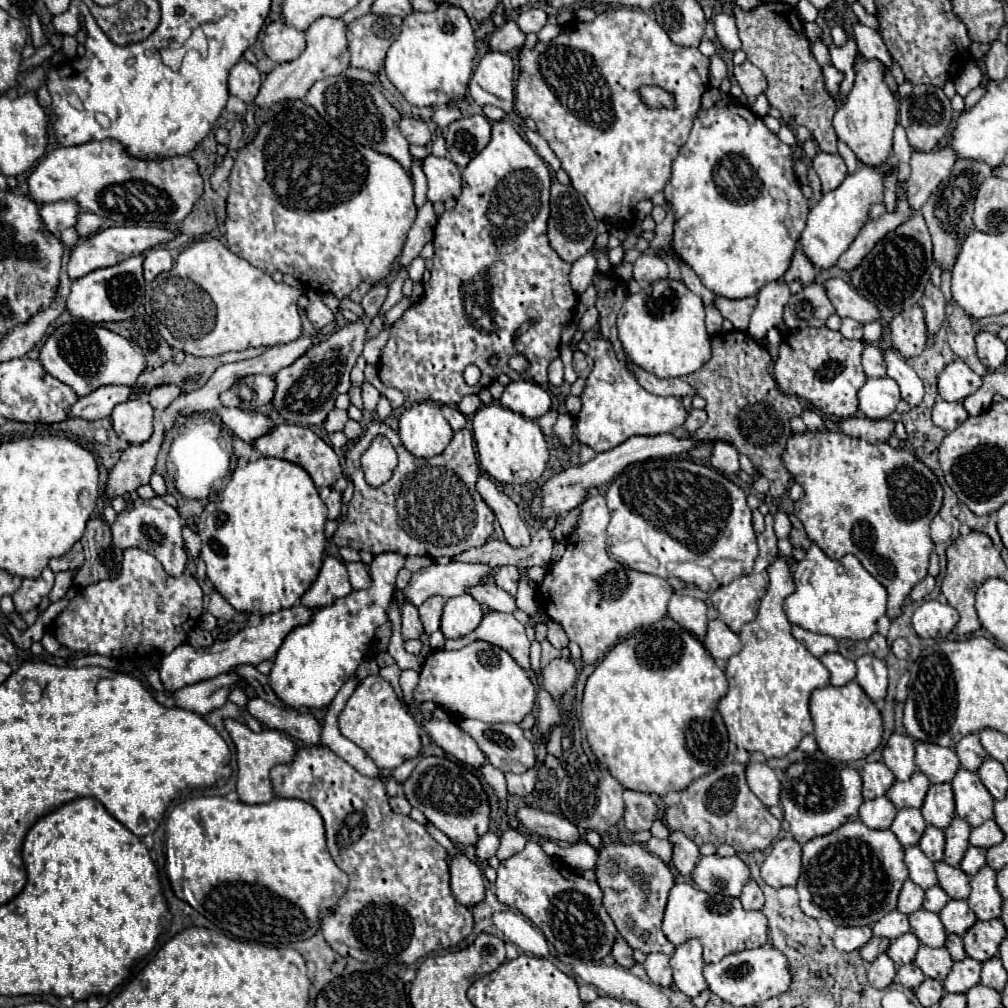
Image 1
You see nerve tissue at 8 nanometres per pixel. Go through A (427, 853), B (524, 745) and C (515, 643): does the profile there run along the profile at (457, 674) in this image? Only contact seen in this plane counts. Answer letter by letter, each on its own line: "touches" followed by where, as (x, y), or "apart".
A: apart
B: touches (487, 722)
C: touches (493, 645)

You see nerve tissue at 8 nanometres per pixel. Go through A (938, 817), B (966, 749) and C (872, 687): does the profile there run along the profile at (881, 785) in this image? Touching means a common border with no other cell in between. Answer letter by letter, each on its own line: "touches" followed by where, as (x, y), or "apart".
A: apart
B: apart
C: apart

